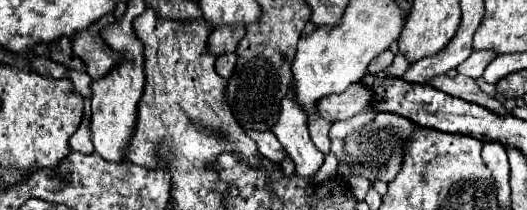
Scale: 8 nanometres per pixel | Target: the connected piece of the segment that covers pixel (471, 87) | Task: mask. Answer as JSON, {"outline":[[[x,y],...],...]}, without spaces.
{"outline":[[[457,74],[455,78],[449,78],[449,76],[439,76],[439,78],[431,78],[431,82],[427,82],[429,86],[449,94],[449,96],[455,96],[455,98],[461,98],[461,100],[467,100],[467,102],[473,102],[477,106],[485,106],[487,110],[495,112],[495,114],[511,114],[509,110],[503,108],[503,104],[491,96],[487,96],[485,92],[479,90],[479,86],[475,84],[473,78],[467,78],[463,74]]]}

